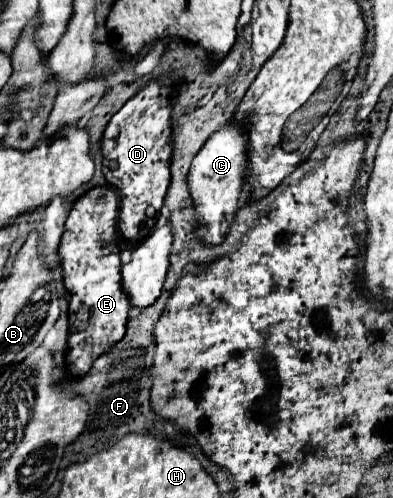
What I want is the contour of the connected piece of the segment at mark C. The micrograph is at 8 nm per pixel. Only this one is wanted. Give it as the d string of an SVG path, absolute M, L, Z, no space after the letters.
M233 118L227 120L223 126L219 126L211 138L205 142L205 146L199 150L191 164L189 172L189 192L195 200L199 220L199 238L209 244L219 244L223 236L229 232L229 226L237 214L247 168L249 168L249 136L245 126L235 124Z

